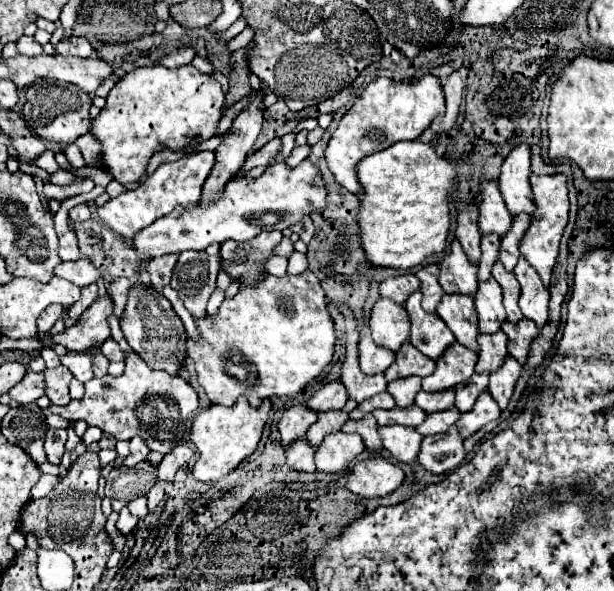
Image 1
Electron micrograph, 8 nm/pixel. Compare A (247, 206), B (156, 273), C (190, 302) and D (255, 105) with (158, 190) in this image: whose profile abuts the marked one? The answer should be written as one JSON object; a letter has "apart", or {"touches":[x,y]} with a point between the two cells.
{"A":{"touches":[163,216]},"B":"apart","C":"apart","D":{"touches":[207,176]}}

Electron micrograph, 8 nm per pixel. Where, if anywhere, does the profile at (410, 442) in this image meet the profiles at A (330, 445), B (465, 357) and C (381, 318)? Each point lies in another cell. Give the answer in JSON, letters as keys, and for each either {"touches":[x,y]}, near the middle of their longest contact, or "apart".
{"A":"apart","B":"apart","C":"apart"}

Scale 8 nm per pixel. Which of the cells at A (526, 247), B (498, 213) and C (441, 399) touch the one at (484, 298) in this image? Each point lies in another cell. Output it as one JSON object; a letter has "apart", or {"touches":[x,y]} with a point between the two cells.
{"A":"apart","B":"apart","C":"apart"}

